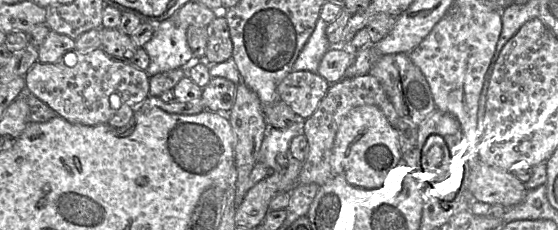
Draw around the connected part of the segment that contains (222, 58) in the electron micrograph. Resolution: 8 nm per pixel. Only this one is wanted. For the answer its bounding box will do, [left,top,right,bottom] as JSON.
[206,17,233,64]

